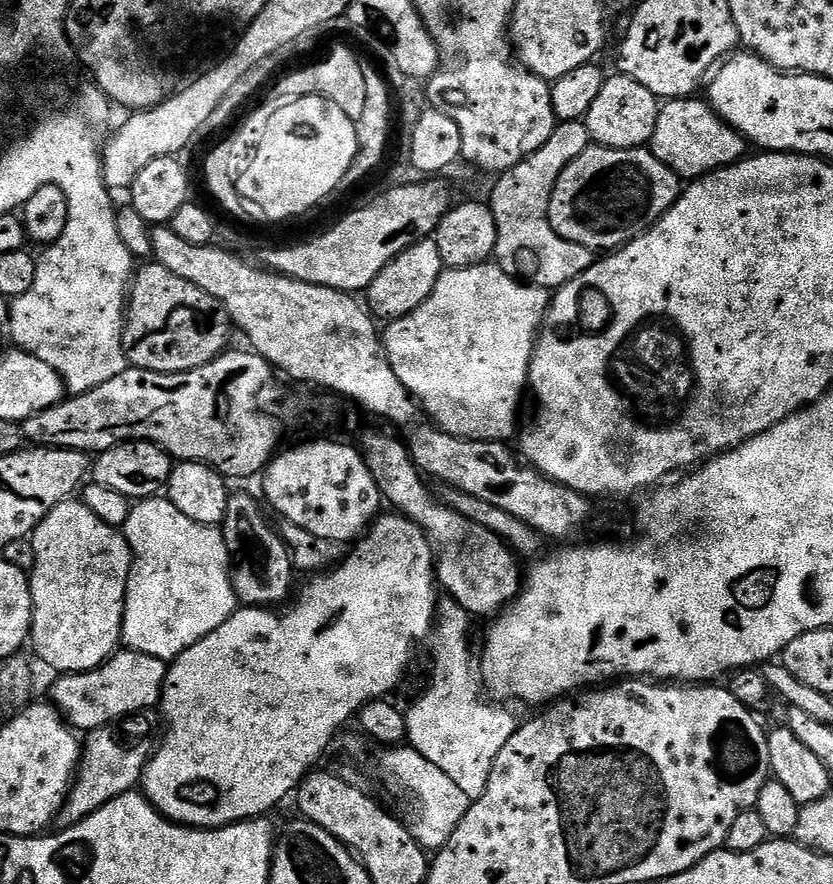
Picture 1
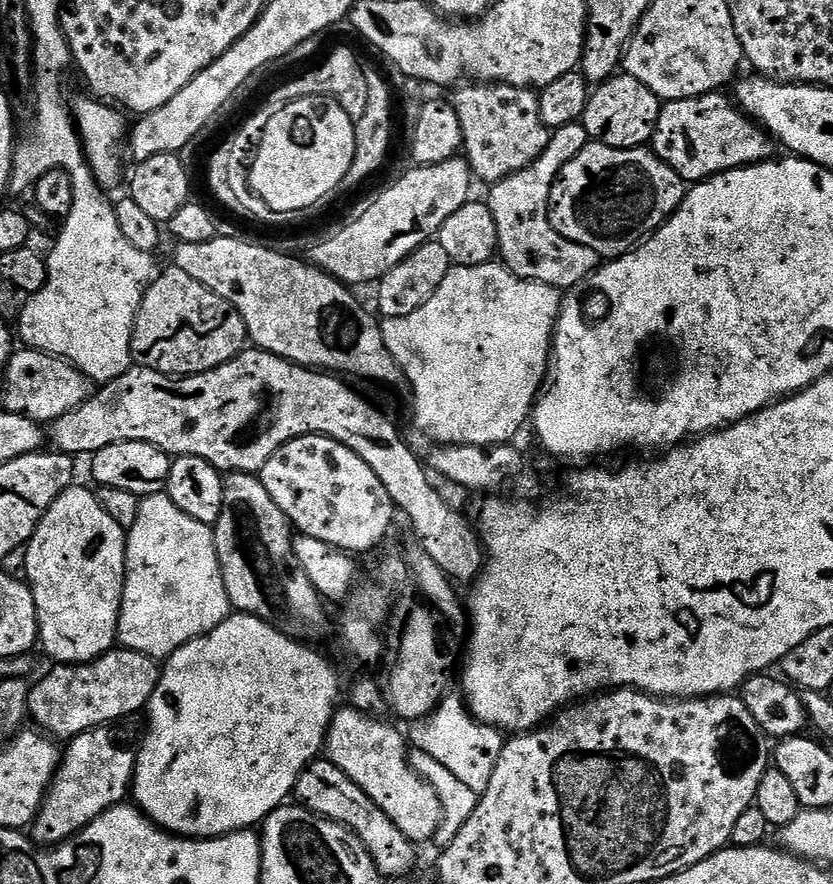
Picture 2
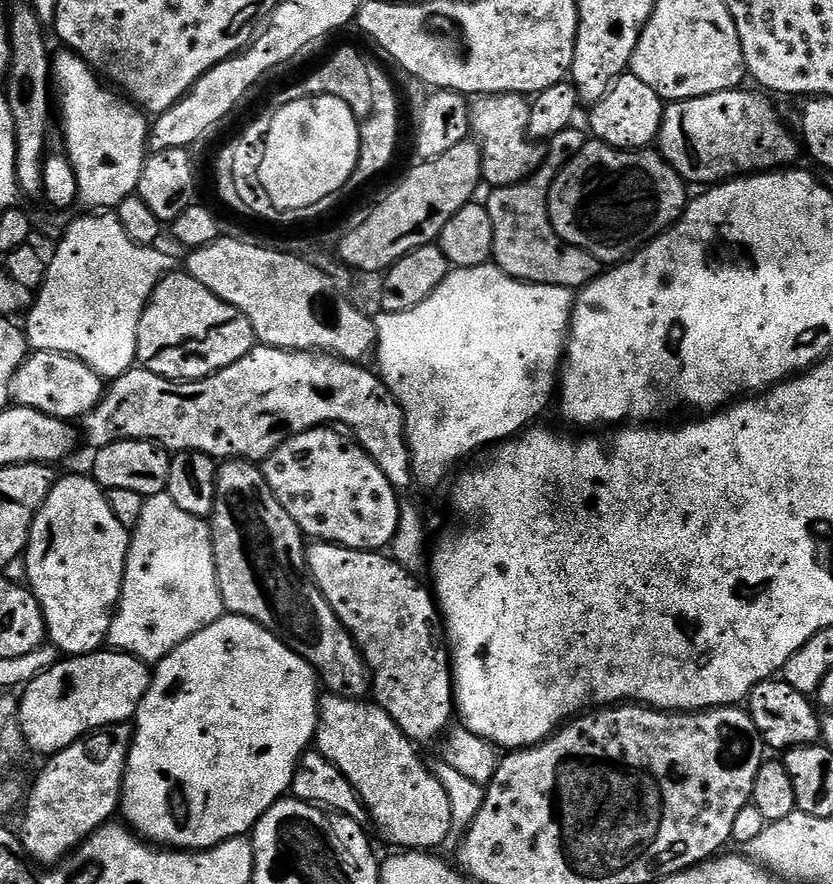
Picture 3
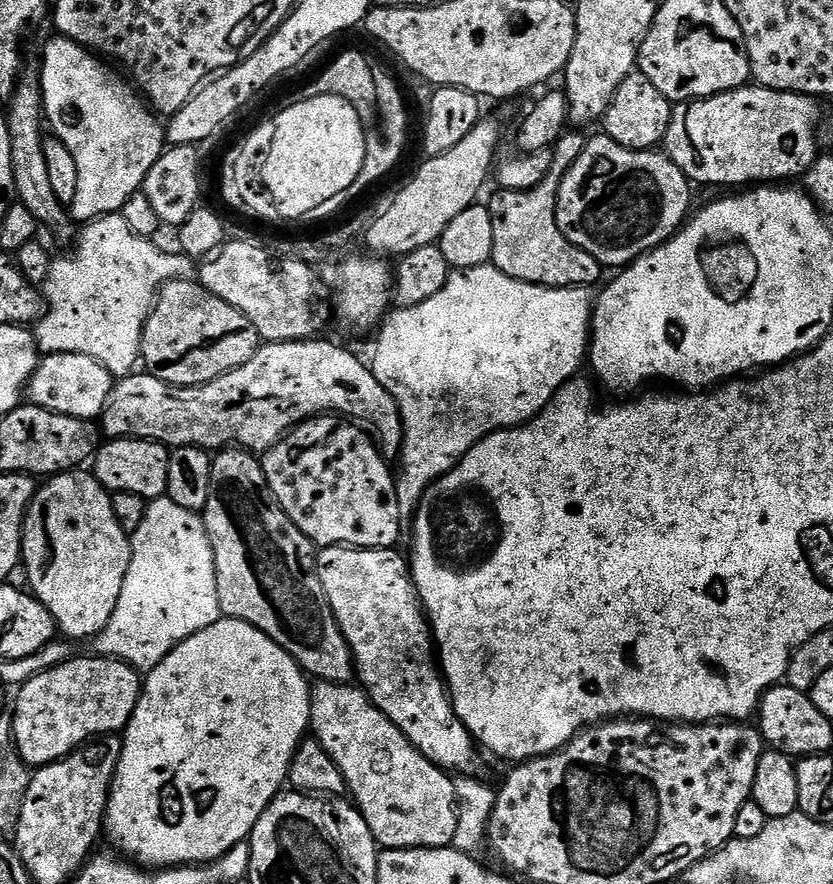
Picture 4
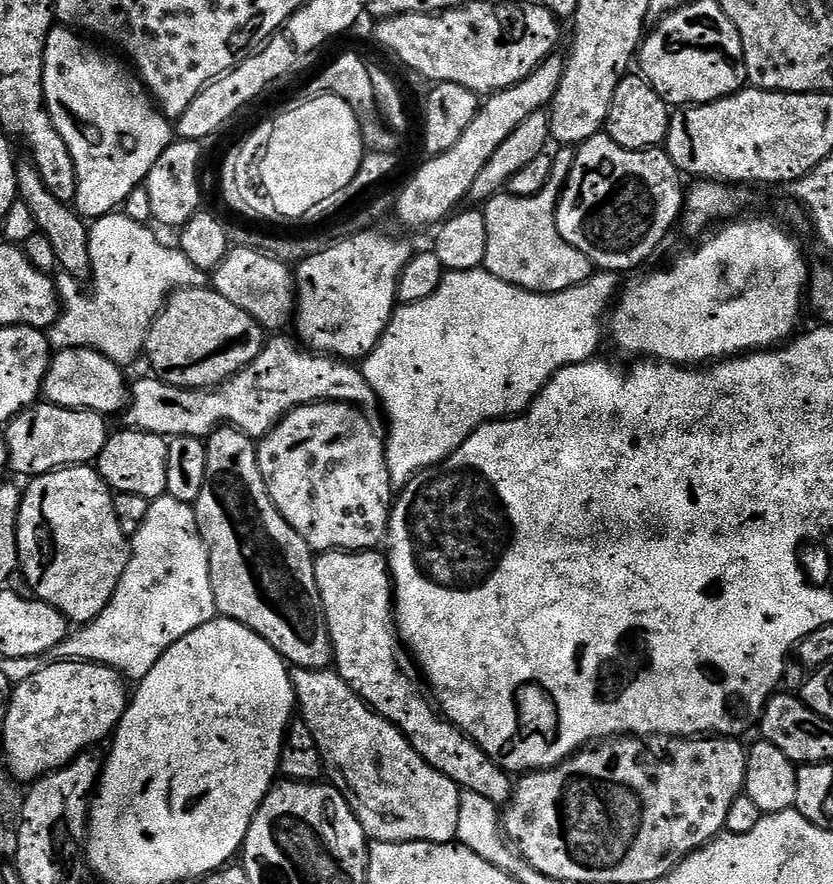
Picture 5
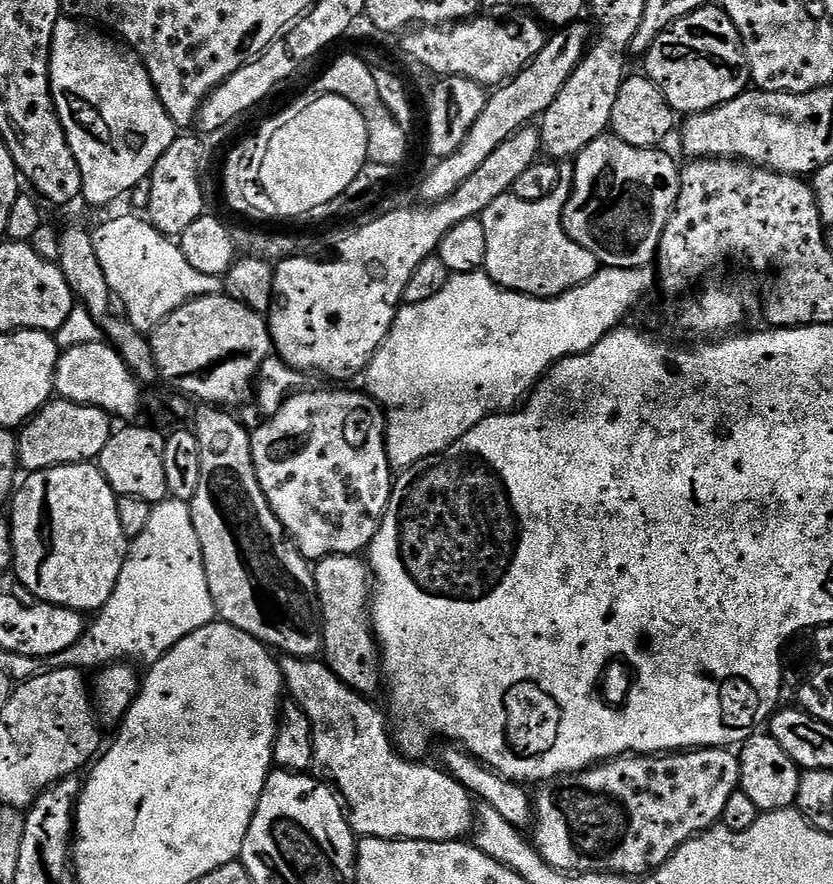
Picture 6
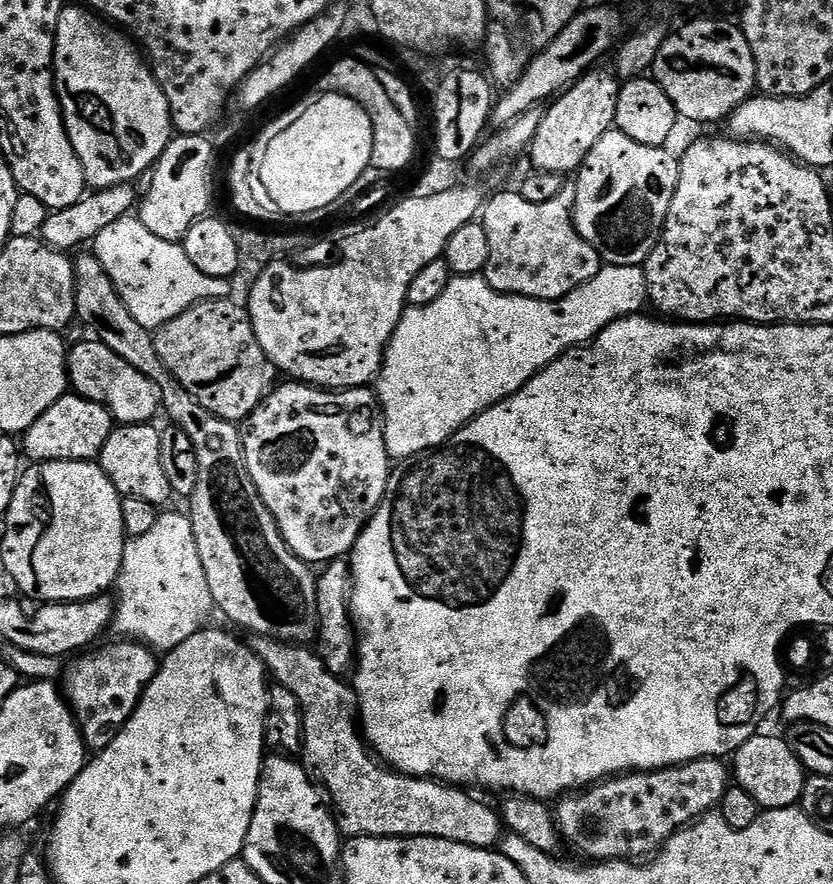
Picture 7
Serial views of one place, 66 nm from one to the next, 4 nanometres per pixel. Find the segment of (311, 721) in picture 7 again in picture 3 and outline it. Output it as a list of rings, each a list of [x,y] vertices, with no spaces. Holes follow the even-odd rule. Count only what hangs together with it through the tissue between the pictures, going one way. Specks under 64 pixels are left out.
[[[331,694],[325,695],[320,702],[320,717],[316,723],[316,738],[314,744],[318,751],[323,754],[331,764],[338,766],[338,770],[342,770],[342,774],[348,779],[350,786],[354,786],[356,795],[359,796],[360,800],[364,803],[370,820],[372,816],[373,822],[376,823],[377,830],[380,831],[390,843],[397,844],[395,846],[397,849],[436,850],[436,847],[438,847],[447,836],[451,837],[453,835],[450,802],[446,790],[442,786],[442,782],[436,777],[436,773],[431,767],[427,768],[427,766],[416,757],[416,751],[418,751],[417,745],[409,740],[408,737],[404,736],[400,727],[375,703],[365,702],[364,700],[351,700],[350,698],[342,698],[341,696]]]

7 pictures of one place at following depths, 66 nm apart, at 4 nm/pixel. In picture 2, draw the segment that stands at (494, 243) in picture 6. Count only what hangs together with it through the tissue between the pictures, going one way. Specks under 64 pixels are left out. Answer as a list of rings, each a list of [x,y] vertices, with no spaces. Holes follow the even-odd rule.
[[[583,123],[567,124],[552,132],[546,150],[530,166],[518,174],[491,185],[486,203],[498,226],[498,256],[505,268],[521,280],[536,280],[540,284],[567,290],[585,283],[600,267],[602,258],[590,246],[582,246],[562,238],[548,217],[550,190],[566,162],[573,160],[589,144]]]

